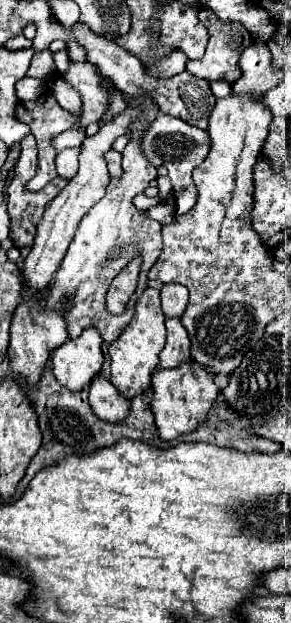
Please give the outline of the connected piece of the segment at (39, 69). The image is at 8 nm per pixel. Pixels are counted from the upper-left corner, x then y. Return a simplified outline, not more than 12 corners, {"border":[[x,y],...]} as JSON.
{"border":[[51,51],[35,53],[27,75],[47,79],[55,71]]}

